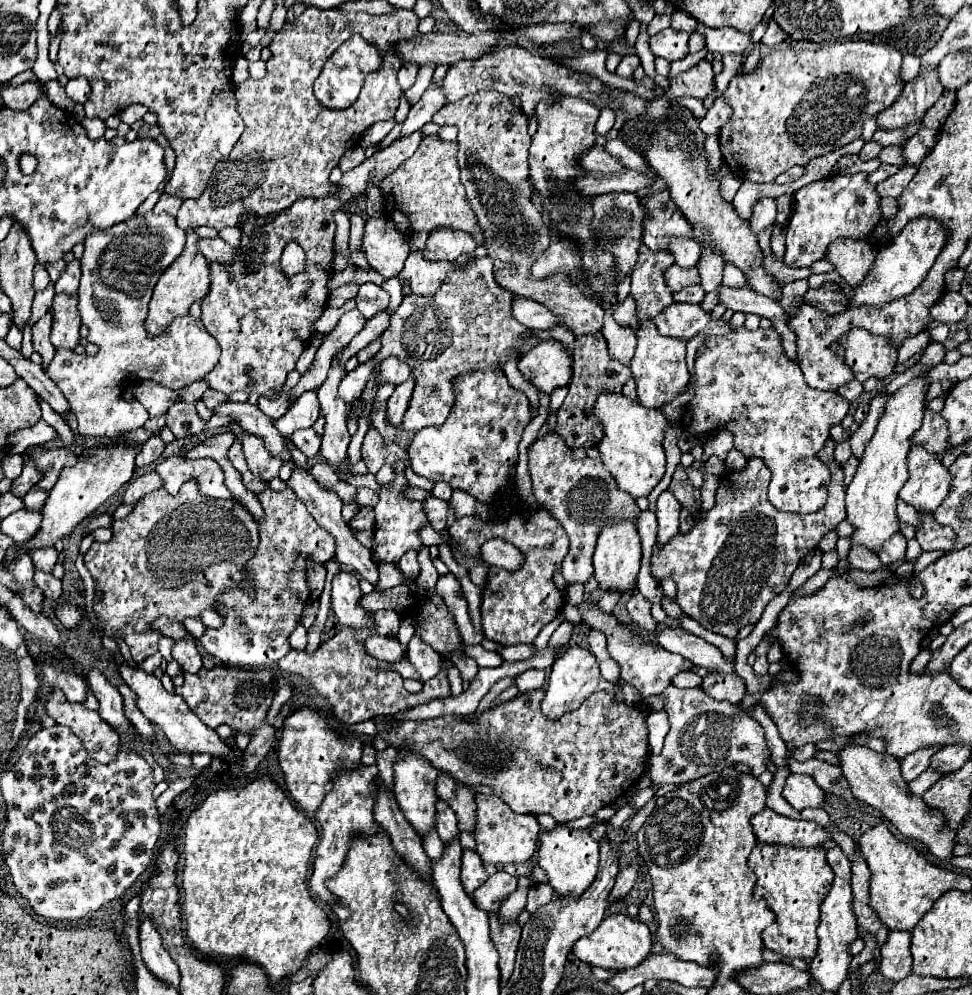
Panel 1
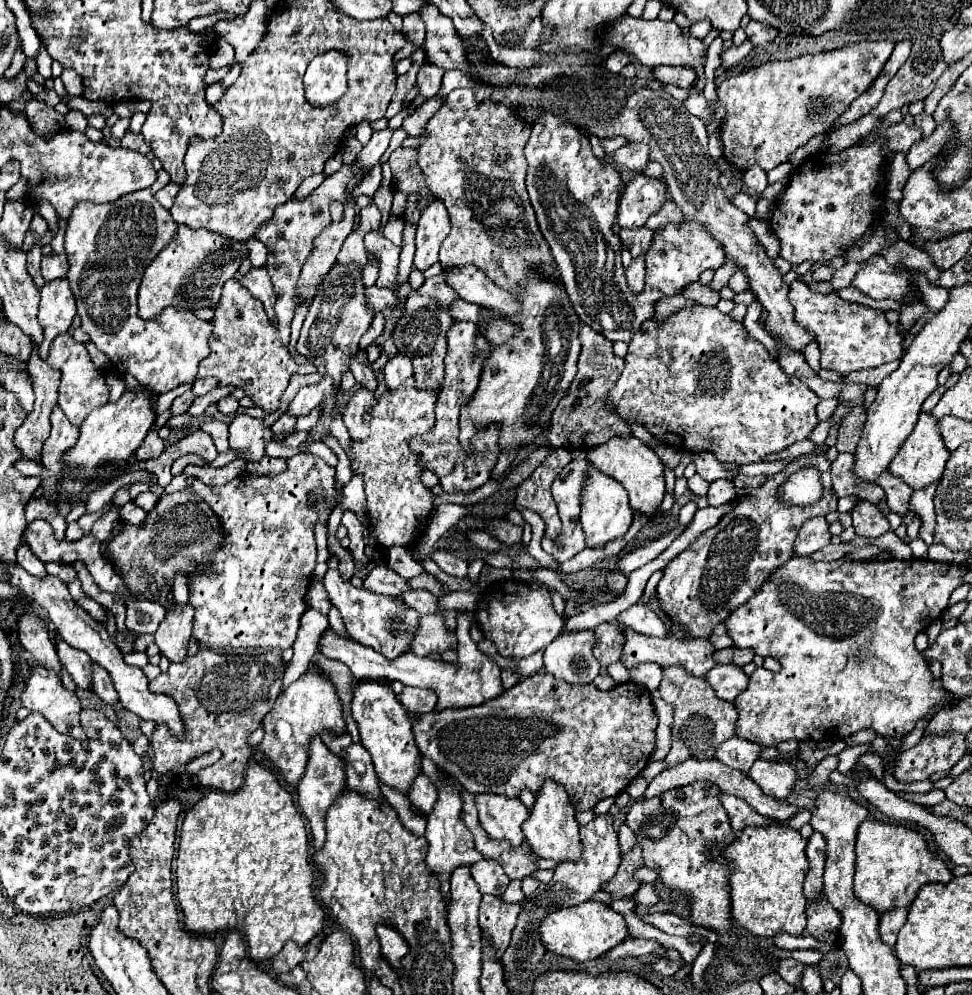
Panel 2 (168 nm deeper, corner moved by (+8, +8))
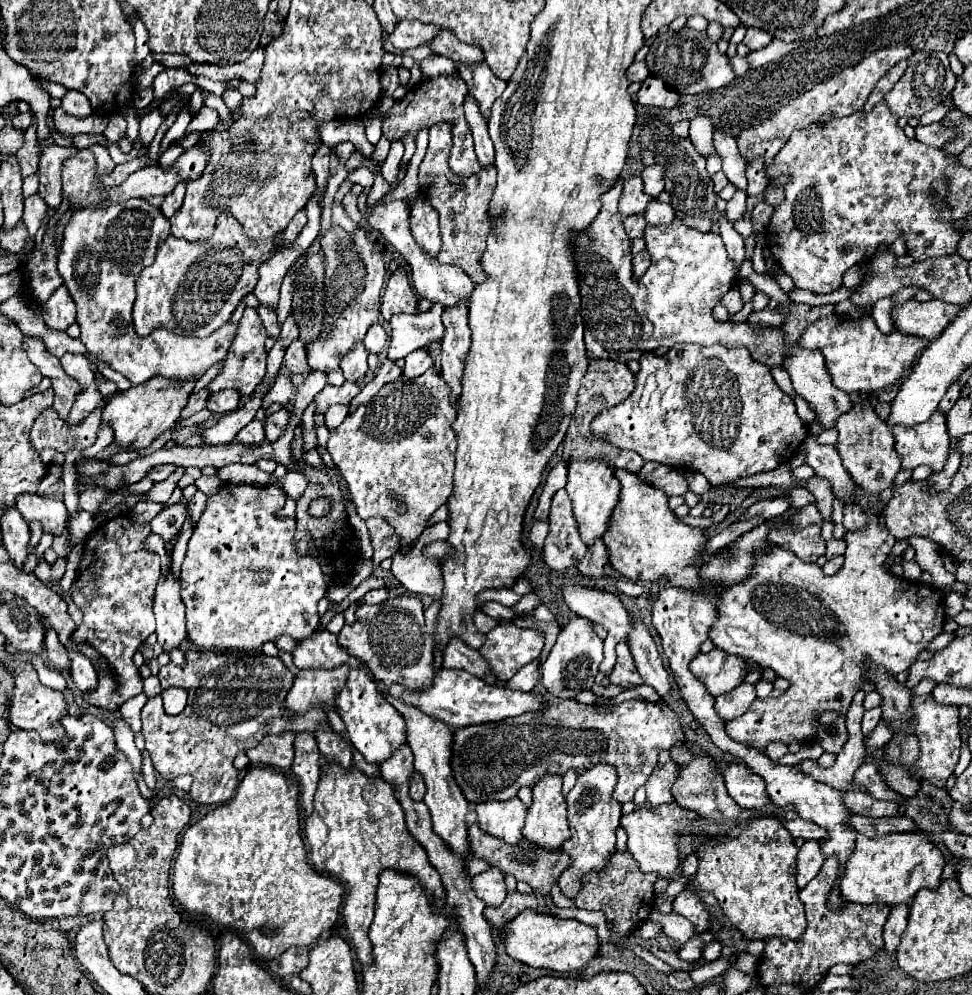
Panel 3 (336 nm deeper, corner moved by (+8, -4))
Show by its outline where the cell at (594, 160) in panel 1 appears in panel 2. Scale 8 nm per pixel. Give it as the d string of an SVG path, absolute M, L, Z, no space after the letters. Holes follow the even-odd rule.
M631 143L631 145L617 149L613 153L613 161L615 161L615 165L641 173L647 167L647 163L651 161L649 155L651 155L651 149L645 143Z

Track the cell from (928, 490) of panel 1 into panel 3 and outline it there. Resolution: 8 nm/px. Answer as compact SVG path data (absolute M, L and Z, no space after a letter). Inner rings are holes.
M935 411L931 419L913 427L893 427L895 453L899 453L901 469L927 465L933 473L941 473L949 457L949 435L945 415Z

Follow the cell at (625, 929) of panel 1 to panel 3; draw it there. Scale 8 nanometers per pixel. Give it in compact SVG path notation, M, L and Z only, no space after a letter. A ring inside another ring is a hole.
M523 911L505 929L507 953L531 967L543 967L557 973L579 971L599 953L597 929L577 919L559 919L549 913Z

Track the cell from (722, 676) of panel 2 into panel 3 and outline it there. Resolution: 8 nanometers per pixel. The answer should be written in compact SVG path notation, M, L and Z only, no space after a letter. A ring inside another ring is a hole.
M741 683L739 687L735 687L735 691L729 691L727 695L715 697L715 711L725 721L735 719L751 707L755 697L757 697L755 687L749 683Z

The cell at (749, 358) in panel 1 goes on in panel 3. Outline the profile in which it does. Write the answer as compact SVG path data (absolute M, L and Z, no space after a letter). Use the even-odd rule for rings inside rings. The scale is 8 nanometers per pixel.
M683 343L671 347L665 355L647 353L639 359L641 369L635 373L633 393L619 405L601 411L591 431L613 447L637 451L645 461L659 461L671 467L691 467L703 473L713 487L759 471L771 471L789 461L799 445L807 439L807 425L799 419L793 399L779 389L769 367L755 363L745 347L729 351L721 343L715 347L695 347Z

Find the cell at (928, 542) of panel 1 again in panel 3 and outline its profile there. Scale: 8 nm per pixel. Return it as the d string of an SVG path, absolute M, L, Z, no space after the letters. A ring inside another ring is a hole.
M863 401L851 405L851 411L847 411L847 415L841 415L837 419L837 431L839 439L835 447L841 455L843 467L851 471L851 477L857 481L857 485L871 495L879 495L887 487L891 487L895 475L899 473L899 457L893 451L891 429L885 425L883 419L877 417L871 403Z

